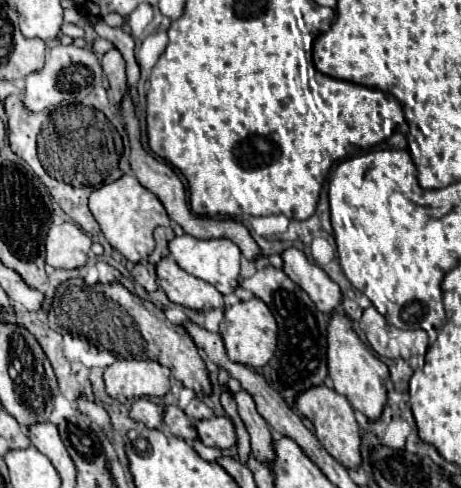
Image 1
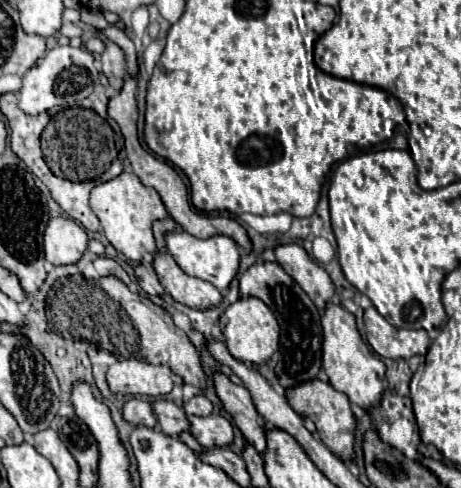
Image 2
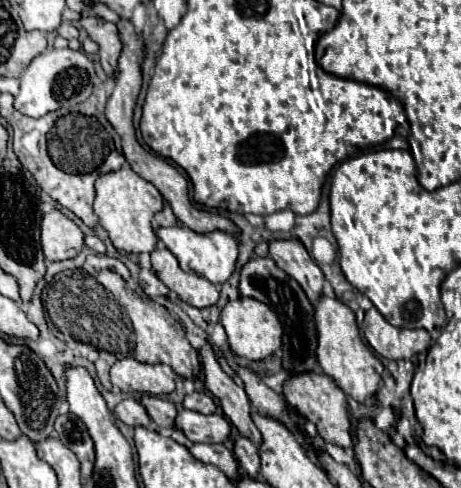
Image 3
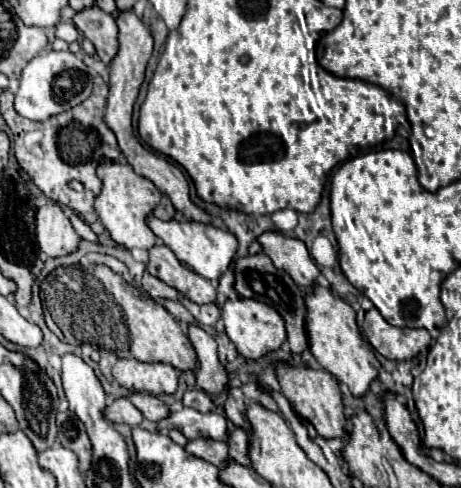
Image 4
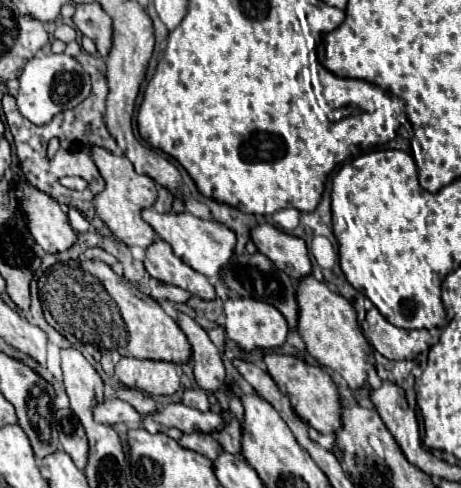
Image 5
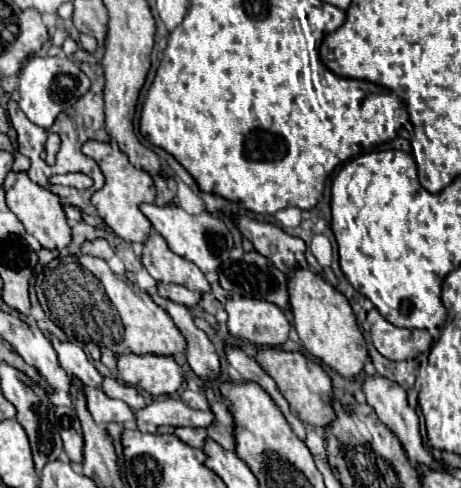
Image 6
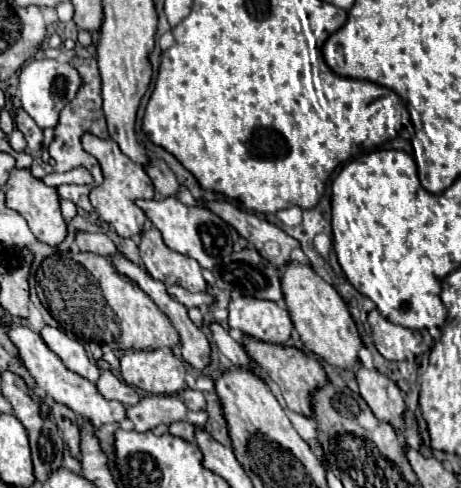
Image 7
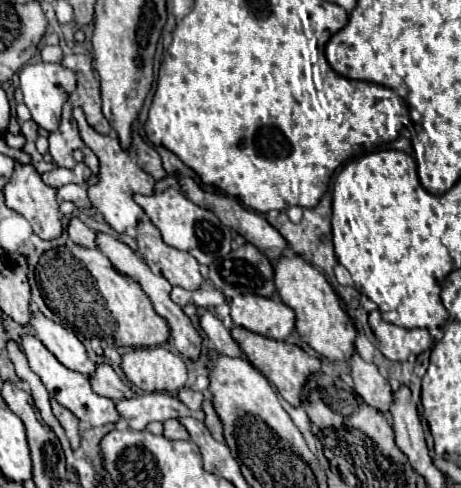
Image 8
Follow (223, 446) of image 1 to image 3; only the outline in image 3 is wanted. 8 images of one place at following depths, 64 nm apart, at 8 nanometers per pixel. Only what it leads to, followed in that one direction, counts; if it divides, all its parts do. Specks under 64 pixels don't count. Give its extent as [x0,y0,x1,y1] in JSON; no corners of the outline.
[176,410,230,444]

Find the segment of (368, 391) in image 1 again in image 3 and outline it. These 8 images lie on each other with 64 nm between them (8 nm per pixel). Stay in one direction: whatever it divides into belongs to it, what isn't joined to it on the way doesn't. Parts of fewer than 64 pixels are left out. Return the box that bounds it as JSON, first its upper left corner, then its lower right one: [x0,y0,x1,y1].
[316,296,384,404]

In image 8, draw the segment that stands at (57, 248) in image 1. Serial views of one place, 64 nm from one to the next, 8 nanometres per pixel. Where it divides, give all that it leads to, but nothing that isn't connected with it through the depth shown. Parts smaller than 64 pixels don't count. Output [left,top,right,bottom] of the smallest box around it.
[4,164,62,240]

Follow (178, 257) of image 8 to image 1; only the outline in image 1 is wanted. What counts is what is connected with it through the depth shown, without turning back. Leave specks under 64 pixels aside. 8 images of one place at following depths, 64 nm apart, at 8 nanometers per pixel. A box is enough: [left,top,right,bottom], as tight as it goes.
[156,258,224,312]

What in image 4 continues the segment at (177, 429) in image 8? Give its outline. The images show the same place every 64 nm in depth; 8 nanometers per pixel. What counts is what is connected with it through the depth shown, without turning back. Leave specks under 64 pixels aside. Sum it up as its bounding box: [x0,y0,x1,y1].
[186,438,228,468]

